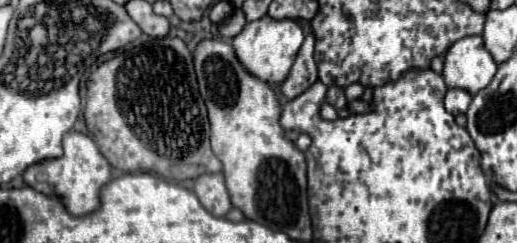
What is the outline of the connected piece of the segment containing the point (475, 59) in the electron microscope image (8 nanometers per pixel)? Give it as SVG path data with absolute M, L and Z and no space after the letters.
M470 35L458 39L448 49L442 77L448 87L458 87L476 95L492 81L496 67L498 65L492 59L492 55L486 51L482 37Z

